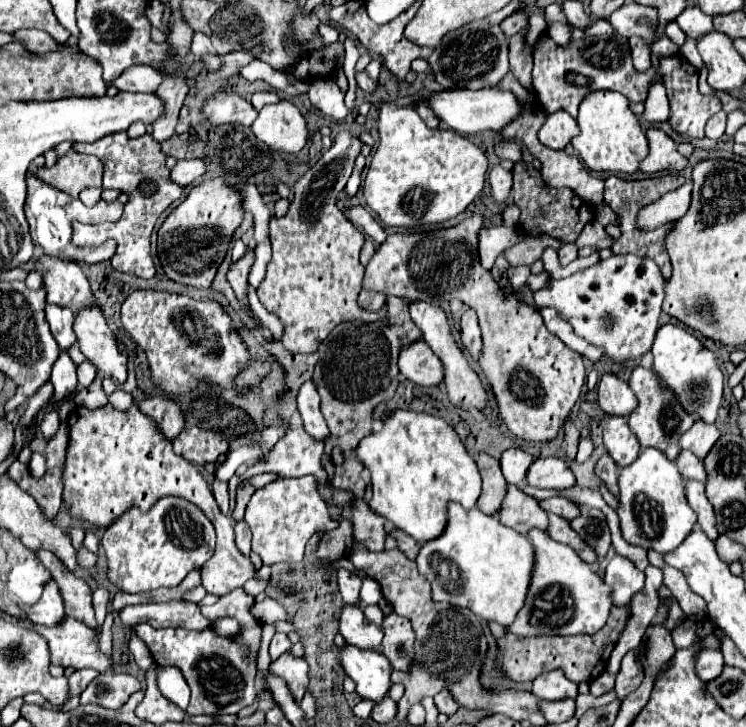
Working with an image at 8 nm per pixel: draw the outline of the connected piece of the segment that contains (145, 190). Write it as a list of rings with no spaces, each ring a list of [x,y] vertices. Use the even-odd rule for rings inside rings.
[[[124,131],[110,133],[94,143],[76,143],[76,151],[80,153],[92,153],[102,159],[104,163],[104,187],[106,189],[120,189],[122,193],[130,195],[130,201],[124,207],[124,215],[116,223],[101,225],[78,225],[74,221],[74,235],[72,243],[80,247],[96,247],[104,243],[106,239],[116,239],[118,249],[112,257],[112,267],[122,273],[132,273],[142,279],[154,277],[156,269],[150,255],[150,235],[158,221],[158,217],[166,211],[168,205],[172,205],[176,199],[182,197],[184,189],[180,189],[176,183],[170,183],[170,171],[166,167],[166,155],[162,153],[160,145],[154,143],[152,135],[142,135],[138,139],[130,139]]]

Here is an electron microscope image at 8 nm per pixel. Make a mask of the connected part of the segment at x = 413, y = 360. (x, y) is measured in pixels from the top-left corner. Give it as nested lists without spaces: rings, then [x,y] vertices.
[[[422,339],[420,343],[412,343],[410,347],[402,349],[398,367],[404,379],[410,379],[420,387],[436,387],[444,381],[442,361]]]

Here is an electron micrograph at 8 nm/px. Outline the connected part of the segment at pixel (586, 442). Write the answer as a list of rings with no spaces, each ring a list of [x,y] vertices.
[[[582,437],[578,439],[578,455],[576,455],[576,461],[586,461],[592,453],[592,441],[590,437]]]

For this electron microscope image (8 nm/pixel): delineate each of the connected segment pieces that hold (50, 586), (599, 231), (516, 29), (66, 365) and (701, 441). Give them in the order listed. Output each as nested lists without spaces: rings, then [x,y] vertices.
[[[56,581],[46,583],[42,599],[36,605],[26,607],[26,615],[32,623],[44,625],[44,627],[56,627],[66,619],[64,599],[60,595],[60,589],[58,589]]]
[[[590,221],[590,223],[582,229],[580,237],[576,239],[576,245],[578,245],[578,247],[590,245],[590,247],[598,247],[598,249],[608,249],[608,247],[612,247],[612,243],[614,243],[614,239],[610,239],[610,237],[606,235],[604,227],[602,227],[598,221]]]
[[[514,13],[514,15],[510,15],[508,19],[502,21],[502,31],[504,31],[508,37],[512,37],[512,35],[520,33],[522,27],[526,27],[526,21],[528,21],[528,15]]]
[[[62,353],[62,355],[58,357],[58,361],[54,363],[52,375],[50,375],[50,383],[52,383],[54,391],[52,391],[52,397],[48,399],[46,407],[60,403],[62,399],[66,399],[70,393],[76,391],[76,387],[78,387],[76,365],[74,365],[74,361],[70,359],[68,353]]]
[[[696,421],[692,425],[692,429],[682,435],[680,445],[682,445],[682,449],[688,449],[694,455],[698,455],[700,459],[704,459],[710,453],[710,449],[714,447],[714,443],[718,441],[718,437],[720,437],[720,431],[716,429],[716,425],[708,425],[708,423],[704,425],[702,421]]]

